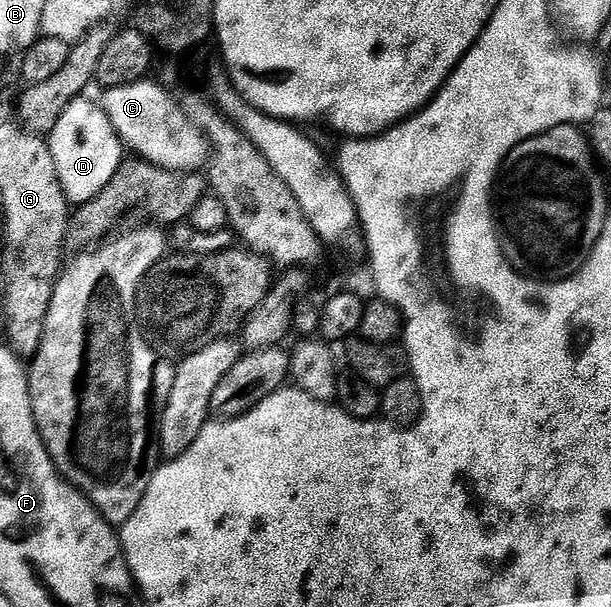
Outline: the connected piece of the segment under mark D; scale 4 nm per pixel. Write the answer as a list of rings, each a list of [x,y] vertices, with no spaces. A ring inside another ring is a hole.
[[[86,96],[74,99],[68,107],[61,112],[56,126],[48,134],[47,144],[50,153],[53,156],[53,165],[56,166],[57,178],[65,192],[66,199],[69,203],[76,206],[86,204],[92,198],[104,190],[104,186],[112,180],[116,170],[123,161],[124,148],[118,135],[109,122],[108,117],[95,103],[90,104]]]

